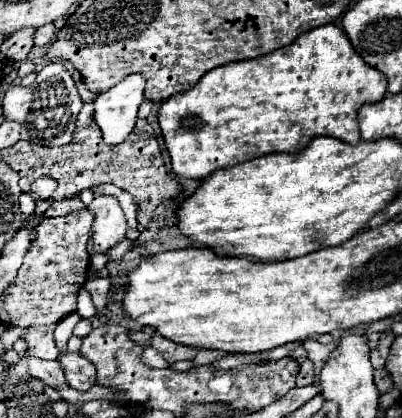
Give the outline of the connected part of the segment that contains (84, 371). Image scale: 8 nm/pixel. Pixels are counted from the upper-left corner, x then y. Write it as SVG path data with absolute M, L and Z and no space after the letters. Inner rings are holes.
M64 352L60 356L60 362L64 366L68 384L72 388L76 388L76 390L90 390L96 384L96 368L94 368L94 364L90 364L80 354Z

